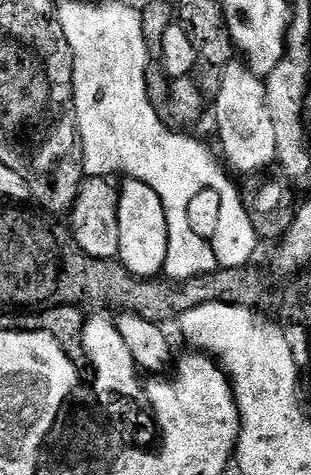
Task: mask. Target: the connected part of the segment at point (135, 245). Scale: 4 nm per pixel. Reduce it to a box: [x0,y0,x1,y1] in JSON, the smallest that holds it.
[119,178,168,279]

